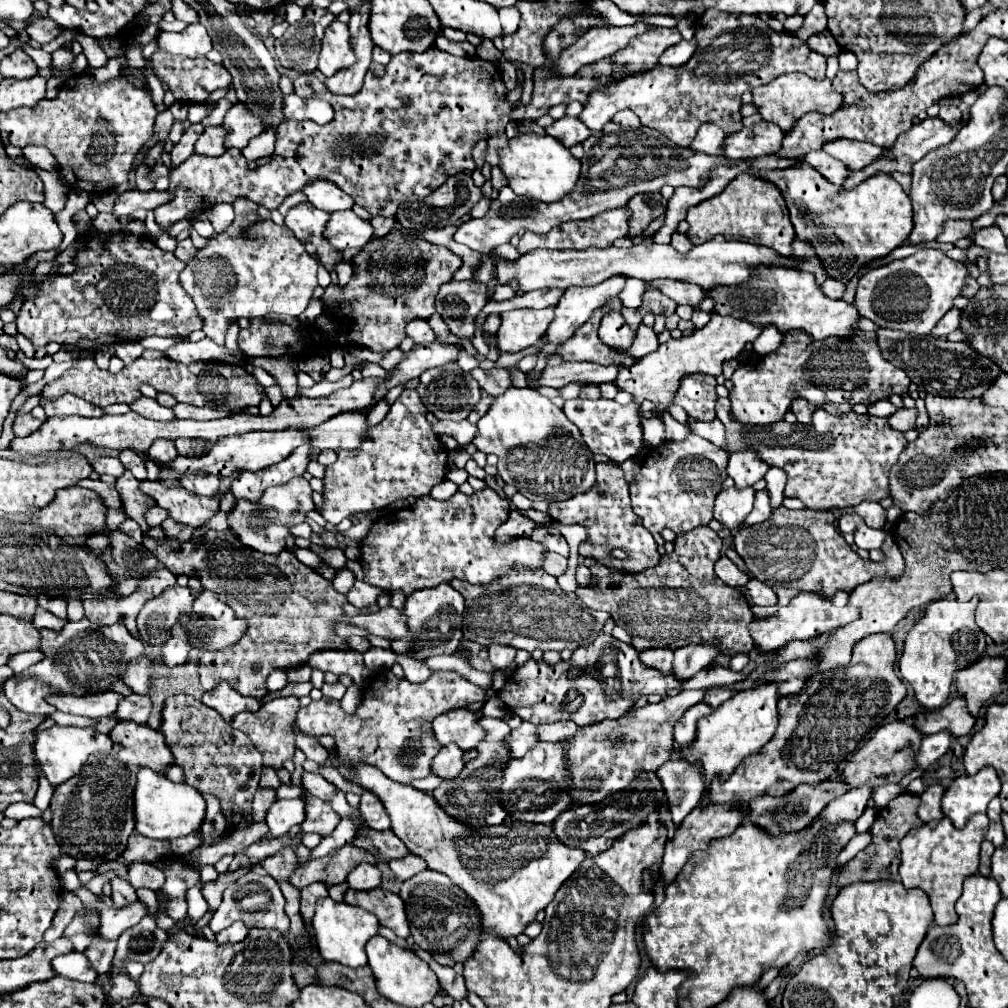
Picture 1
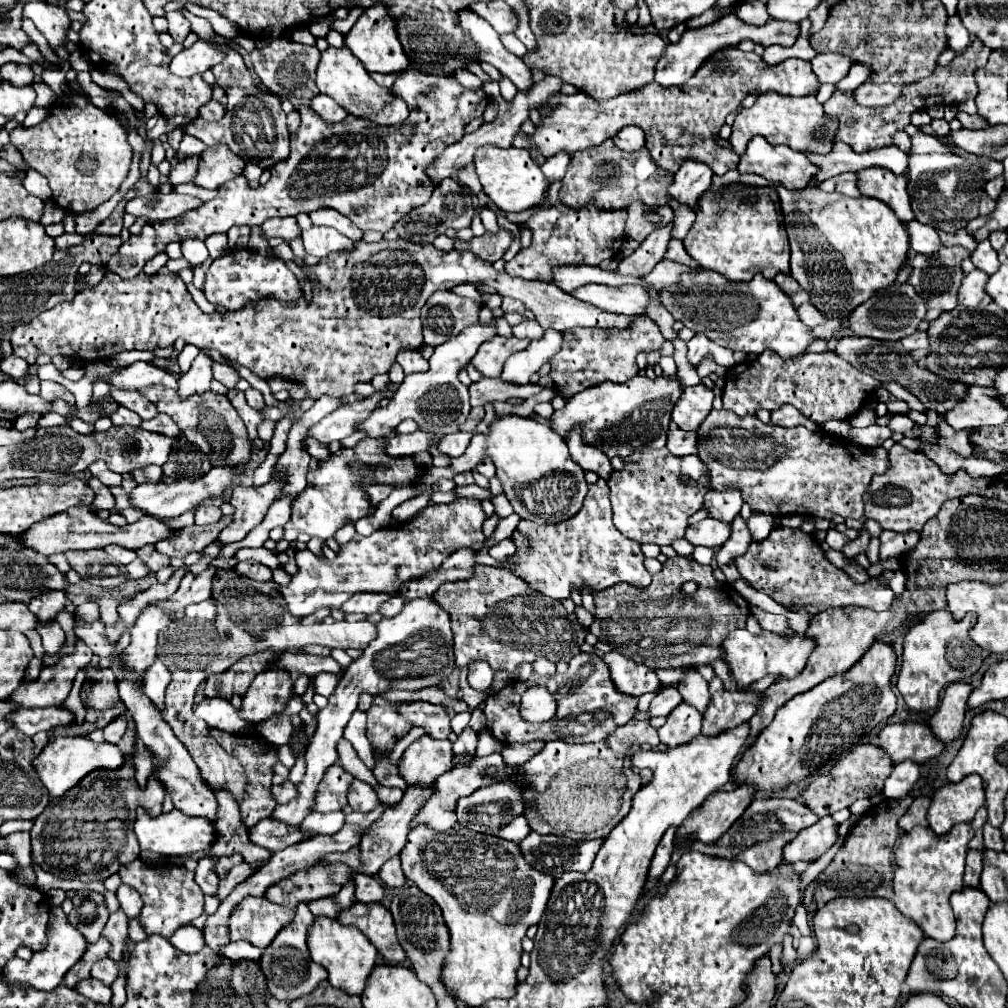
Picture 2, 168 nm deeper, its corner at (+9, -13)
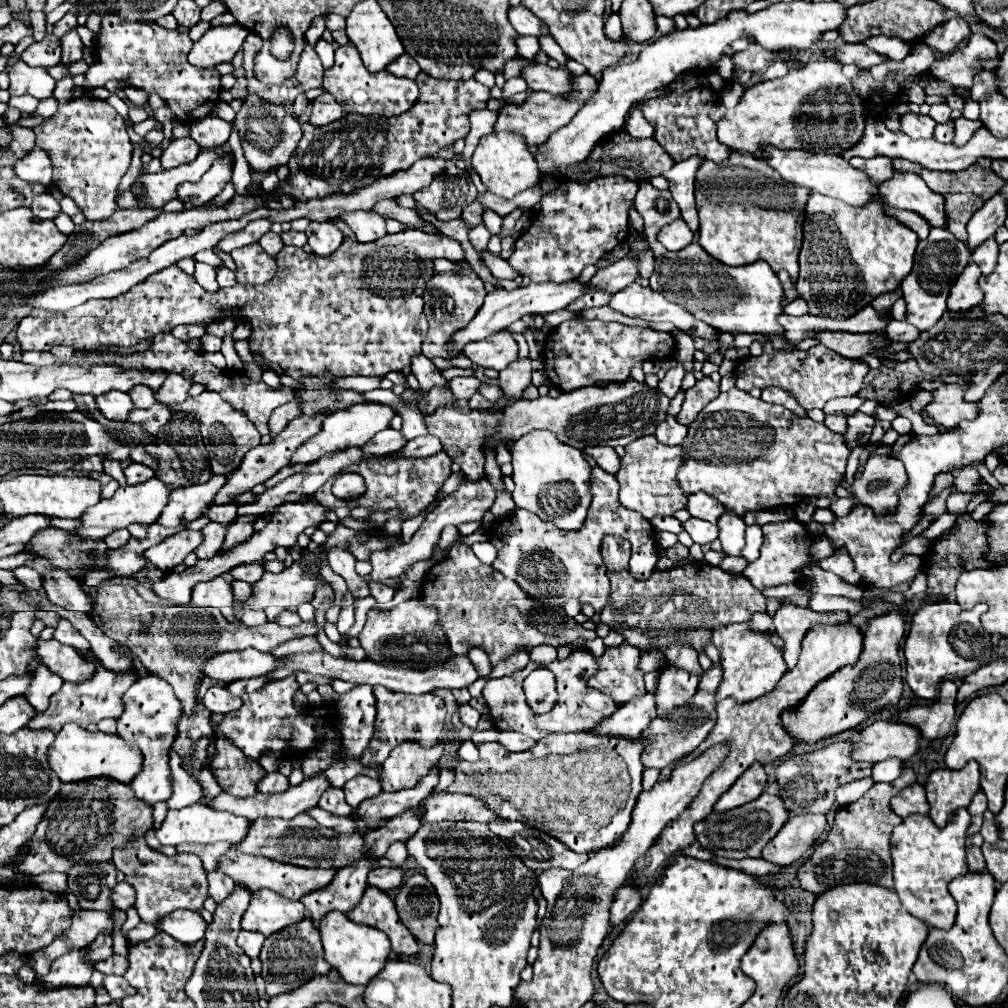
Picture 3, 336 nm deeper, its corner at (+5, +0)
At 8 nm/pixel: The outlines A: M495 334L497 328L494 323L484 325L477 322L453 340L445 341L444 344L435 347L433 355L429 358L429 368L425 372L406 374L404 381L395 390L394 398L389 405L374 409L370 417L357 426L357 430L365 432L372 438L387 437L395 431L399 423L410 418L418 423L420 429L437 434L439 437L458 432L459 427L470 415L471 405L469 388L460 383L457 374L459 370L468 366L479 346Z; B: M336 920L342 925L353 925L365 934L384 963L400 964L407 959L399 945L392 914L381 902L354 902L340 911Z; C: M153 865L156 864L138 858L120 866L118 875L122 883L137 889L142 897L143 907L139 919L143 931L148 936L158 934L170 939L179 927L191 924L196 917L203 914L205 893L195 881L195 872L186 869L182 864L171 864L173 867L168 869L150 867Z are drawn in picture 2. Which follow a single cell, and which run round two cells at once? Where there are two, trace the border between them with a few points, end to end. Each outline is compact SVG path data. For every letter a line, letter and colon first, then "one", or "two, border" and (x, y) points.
A: one
B: one
C: one

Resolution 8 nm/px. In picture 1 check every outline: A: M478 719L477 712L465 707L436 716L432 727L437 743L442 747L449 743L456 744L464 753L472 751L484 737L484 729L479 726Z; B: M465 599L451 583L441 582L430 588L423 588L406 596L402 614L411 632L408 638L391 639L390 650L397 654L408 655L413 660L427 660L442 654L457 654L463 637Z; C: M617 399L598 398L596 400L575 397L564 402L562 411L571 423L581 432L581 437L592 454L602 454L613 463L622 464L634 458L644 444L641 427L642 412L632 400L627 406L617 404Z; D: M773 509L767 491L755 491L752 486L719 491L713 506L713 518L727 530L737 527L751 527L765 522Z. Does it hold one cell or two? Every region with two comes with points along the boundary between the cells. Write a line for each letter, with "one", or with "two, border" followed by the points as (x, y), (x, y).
A: one
B: one
C: one
D: two, border (756, 492), (752, 507), (741, 524), (742, 526)

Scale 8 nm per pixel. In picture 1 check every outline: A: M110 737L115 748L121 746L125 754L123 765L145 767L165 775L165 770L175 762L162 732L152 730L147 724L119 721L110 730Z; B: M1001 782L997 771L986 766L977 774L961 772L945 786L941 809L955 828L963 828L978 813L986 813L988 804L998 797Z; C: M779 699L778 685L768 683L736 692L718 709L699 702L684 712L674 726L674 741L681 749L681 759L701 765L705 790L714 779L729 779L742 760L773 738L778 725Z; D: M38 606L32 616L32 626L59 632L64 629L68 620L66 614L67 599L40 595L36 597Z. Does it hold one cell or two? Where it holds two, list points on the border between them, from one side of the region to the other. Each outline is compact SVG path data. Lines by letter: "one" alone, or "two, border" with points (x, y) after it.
A: one
B: one
C: two, border (714, 709), (697, 721), (694, 738), (691, 742), (680, 747)
D: two, border (38, 605), (52, 612), (65, 619)

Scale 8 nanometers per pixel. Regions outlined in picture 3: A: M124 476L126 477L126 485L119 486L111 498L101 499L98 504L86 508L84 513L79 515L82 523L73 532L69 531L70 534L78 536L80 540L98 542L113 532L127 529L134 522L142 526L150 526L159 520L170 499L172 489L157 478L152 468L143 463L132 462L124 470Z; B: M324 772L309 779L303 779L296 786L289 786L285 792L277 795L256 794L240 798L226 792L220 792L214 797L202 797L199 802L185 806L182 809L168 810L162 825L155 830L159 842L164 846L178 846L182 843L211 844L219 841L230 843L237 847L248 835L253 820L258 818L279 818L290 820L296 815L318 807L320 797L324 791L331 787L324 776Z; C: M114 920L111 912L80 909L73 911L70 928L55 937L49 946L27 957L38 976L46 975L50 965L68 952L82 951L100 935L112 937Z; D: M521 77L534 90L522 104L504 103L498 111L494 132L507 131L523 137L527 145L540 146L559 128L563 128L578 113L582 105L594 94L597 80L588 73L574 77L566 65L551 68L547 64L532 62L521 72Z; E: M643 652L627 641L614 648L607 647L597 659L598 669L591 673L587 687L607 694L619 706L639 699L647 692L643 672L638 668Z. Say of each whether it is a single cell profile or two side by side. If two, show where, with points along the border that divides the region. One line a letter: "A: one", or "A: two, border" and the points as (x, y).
A: two, border (155, 476), (140, 483), (126, 485)
B: two, border (199, 802), (215, 810), (231, 812), (252, 820)
C: one
D: two, border (575, 77), (570, 82), (571, 90), (565, 96), (552, 95), (541, 90), (534, 92)
E: one

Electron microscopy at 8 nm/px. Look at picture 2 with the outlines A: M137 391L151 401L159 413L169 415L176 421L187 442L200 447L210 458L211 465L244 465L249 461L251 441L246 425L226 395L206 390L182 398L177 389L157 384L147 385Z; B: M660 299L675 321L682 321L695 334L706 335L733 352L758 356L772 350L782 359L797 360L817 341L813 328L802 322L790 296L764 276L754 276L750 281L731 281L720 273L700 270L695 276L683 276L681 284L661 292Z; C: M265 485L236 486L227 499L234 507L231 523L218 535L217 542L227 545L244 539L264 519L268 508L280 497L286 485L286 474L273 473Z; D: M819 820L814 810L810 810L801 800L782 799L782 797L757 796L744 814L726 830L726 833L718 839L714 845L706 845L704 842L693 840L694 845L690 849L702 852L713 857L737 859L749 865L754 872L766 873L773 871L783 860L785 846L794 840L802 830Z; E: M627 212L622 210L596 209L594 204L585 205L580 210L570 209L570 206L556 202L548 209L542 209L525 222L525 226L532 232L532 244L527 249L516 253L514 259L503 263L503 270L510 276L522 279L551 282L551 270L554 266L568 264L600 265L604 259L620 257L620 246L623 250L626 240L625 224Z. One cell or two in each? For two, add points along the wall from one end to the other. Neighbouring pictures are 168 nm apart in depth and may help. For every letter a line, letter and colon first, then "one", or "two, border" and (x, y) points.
A: one
B: one
C: one
D: one
E: one

